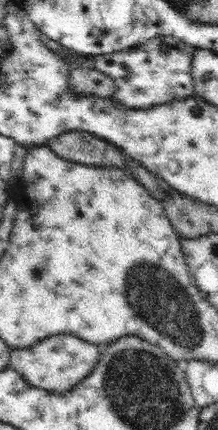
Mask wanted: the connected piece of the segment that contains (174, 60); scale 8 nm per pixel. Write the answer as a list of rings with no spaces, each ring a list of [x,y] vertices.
[[[157,35],[145,42],[124,51],[92,57],[90,65],[115,80],[116,90],[111,97],[114,103],[147,109],[192,96],[195,91],[191,69],[196,48],[172,35]]]

